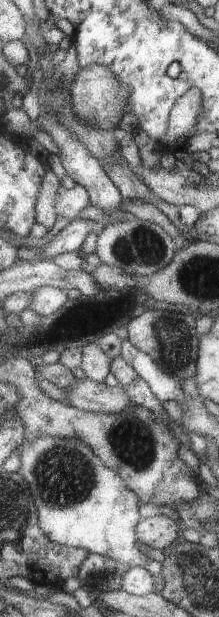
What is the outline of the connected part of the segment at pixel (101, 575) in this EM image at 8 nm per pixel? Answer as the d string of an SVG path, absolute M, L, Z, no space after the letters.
M90 554L81 564L78 581L91 595L102 591L123 590L123 573L129 566L101 554Z

